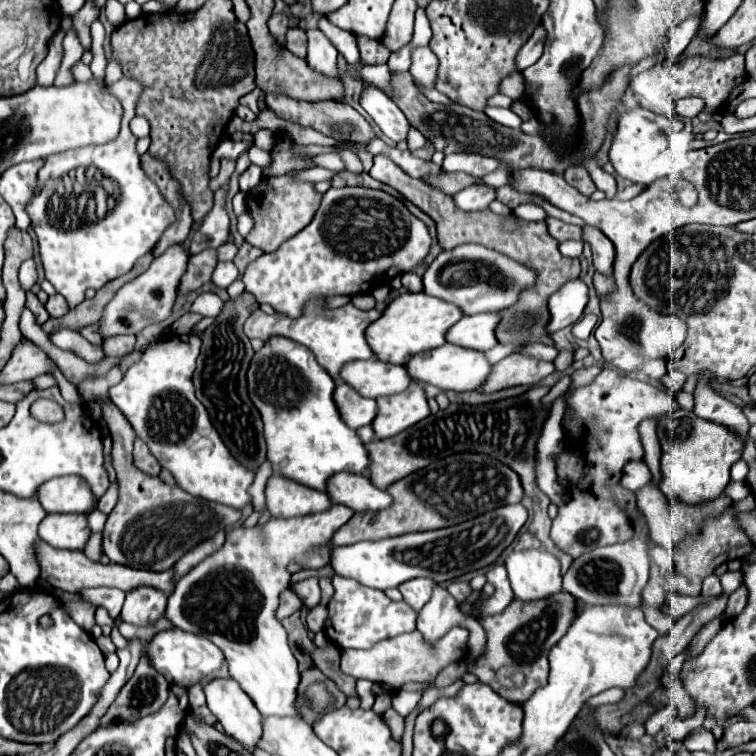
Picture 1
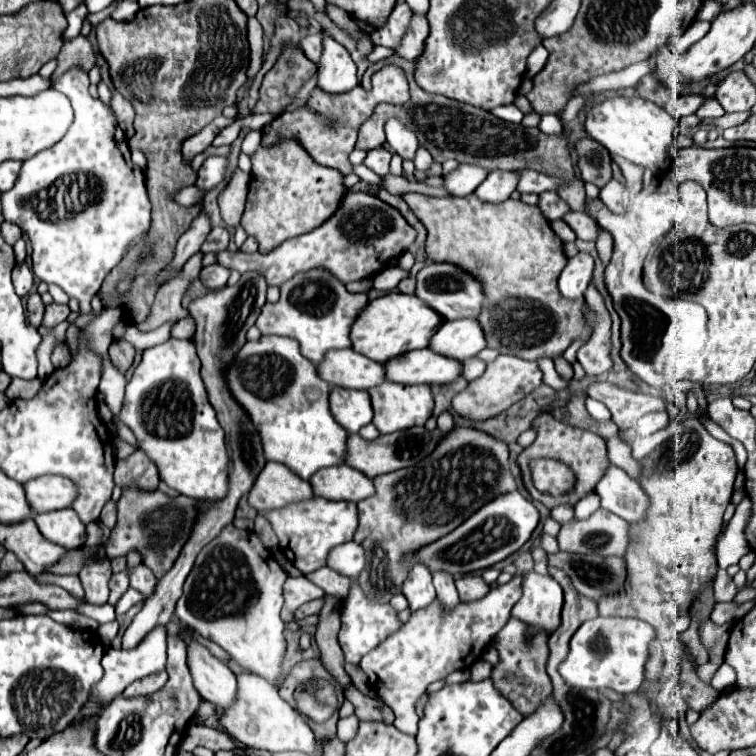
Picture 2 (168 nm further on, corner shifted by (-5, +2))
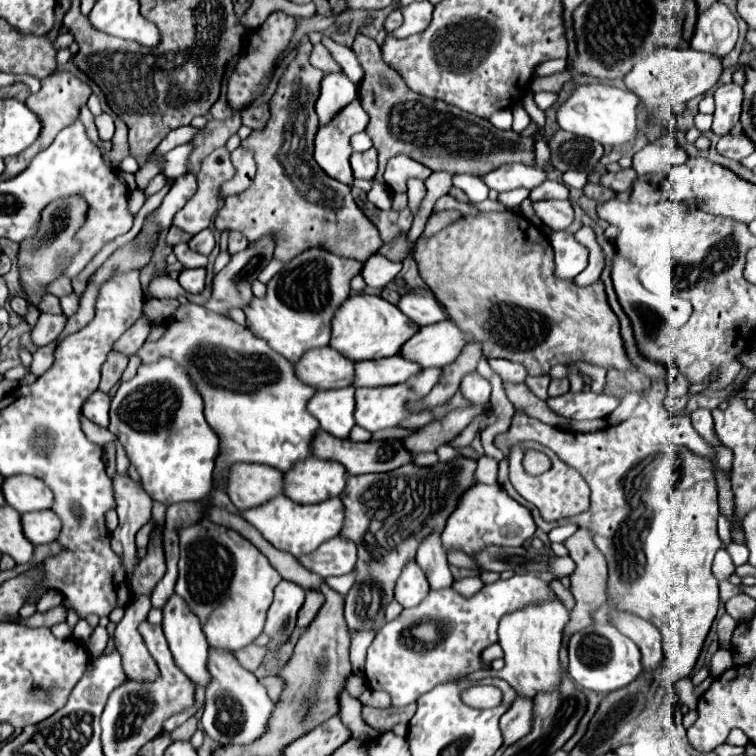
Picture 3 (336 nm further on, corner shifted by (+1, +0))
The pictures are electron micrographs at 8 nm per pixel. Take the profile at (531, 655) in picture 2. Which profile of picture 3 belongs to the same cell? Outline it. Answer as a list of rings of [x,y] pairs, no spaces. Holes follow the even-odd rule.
[[[516,697],[514,705],[500,717],[500,731],[504,737],[504,747],[520,741],[524,735],[530,733],[532,707],[534,707],[532,701],[524,699],[524,697]]]

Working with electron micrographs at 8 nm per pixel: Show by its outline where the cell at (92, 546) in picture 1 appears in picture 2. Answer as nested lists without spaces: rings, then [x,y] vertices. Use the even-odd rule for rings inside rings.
[[[106,557],[96,561],[94,565],[82,567],[82,571],[78,575],[80,575],[82,587],[86,591],[88,603],[102,605],[108,601],[108,581],[110,581],[112,569],[110,569],[110,561]]]

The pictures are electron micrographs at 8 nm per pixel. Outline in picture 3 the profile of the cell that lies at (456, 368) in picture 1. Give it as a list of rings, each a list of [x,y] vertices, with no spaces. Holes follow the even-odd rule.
[[[400,355],[374,361],[356,361],[352,387],[380,387],[380,385],[398,385],[416,375],[420,367]]]

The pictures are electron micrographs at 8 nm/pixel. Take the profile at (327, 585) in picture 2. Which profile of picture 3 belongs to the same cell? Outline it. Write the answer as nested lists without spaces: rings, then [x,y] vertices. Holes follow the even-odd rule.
[[[352,571],[352,573],[348,573],[348,575],[342,575],[342,577],[328,577],[326,583],[332,585],[332,589],[338,589],[338,591],[342,591],[342,595],[346,595],[346,593],[350,591],[352,583],[354,583],[354,577],[356,577],[354,573],[356,573],[356,571]]]

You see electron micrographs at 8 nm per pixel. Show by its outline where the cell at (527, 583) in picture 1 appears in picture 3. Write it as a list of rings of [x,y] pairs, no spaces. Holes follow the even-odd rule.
[[[560,599],[536,607],[526,607],[524,611],[516,611],[502,617],[498,629],[498,637],[500,637],[498,643],[504,649],[504,663],[506,663],[504,669],[475,671],[463,679],[479,681],[486,677],[502,677],[524,699],[534,699],[538,693],[554,691],[562,679],[558,651],[562,641],[562,629],[566,623],[568,623],[568,611],[560,603]]]

